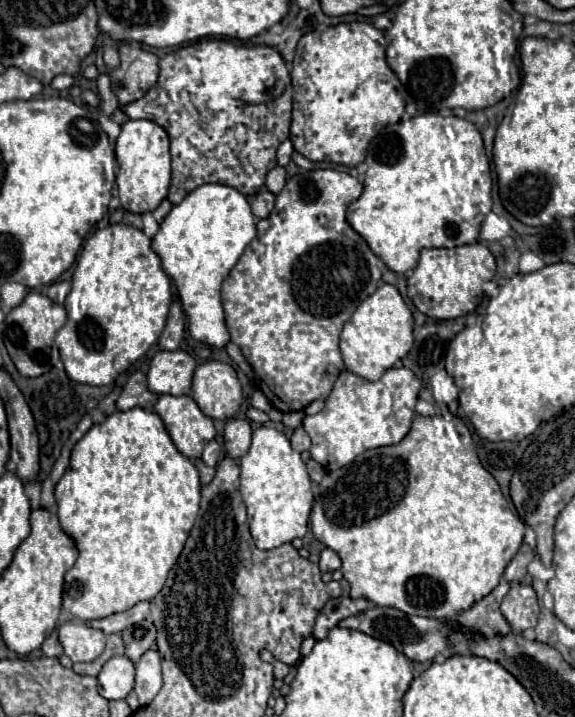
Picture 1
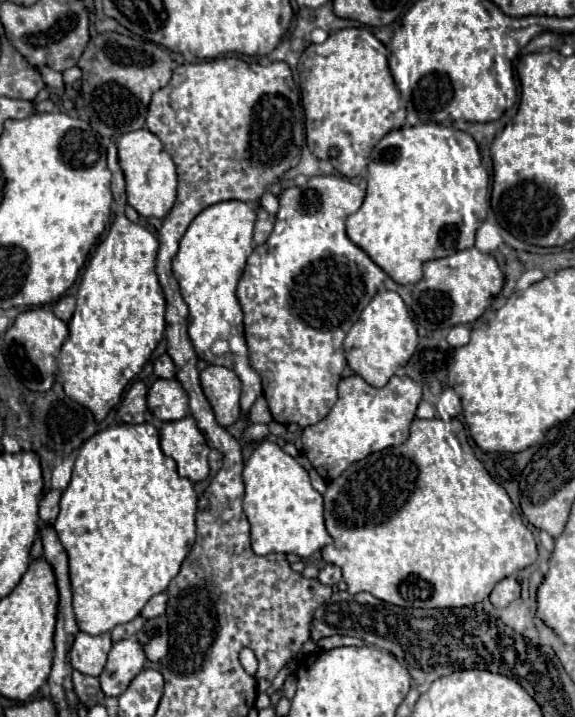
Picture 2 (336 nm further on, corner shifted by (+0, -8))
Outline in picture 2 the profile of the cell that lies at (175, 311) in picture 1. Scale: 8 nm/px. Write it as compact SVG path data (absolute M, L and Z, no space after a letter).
M164 353L162 357L158 357L158 359L154 361L154 373L156 373L156 377L160 377L160 379L174 379L176 367L174 367L170 355Z

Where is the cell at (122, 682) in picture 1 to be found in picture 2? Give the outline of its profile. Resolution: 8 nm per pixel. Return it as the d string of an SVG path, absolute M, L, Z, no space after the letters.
M124 639L112 643L108 663L100 673L100 685L106 697L120 697L130 681L144 669L146 655L136 639Z

